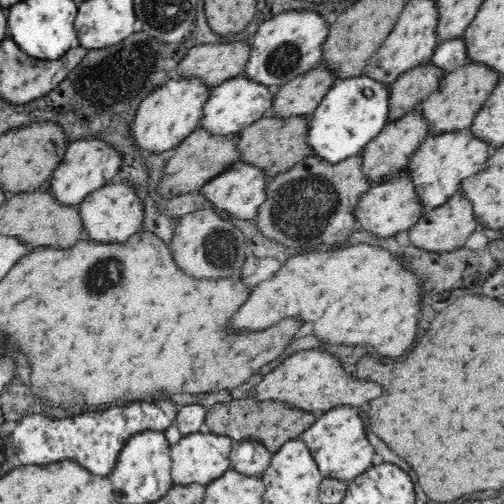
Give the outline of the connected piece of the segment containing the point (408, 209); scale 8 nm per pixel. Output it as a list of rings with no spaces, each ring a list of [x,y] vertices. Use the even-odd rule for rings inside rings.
[[[408,166],[382,178],[383,181],[374,184],[370,190],[360,196],[354,215],[362,230],[367,230],[380,238],[388,238],[388,236],[396,236],[403,230],[409,230],[418,222],[426,208],[416,192],[416,185],[411,172],[408,171]]]

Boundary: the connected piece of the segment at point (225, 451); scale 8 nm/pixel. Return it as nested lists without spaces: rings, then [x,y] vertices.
[[[206,428],[192,434],[184,434],[182,438],[170,446],[171,475],[173,484],[188,485],[190,482],[206,485],[220,478],[230,469],[230,453],[233,442],[228,435],[216,434]]]

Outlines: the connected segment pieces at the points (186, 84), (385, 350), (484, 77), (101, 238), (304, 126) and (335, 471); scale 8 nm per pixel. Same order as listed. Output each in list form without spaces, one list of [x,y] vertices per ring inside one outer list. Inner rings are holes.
[[[178,76],[177,79],[170,79],[140,102],[131,128],[131,140],[144,152],[148,150],[155,153],[170,153],[200,126],[204,118],[204,105],[211,90],[212,87],[196,77]]]
[[[356,244],[348,248],[310,252],[294,256],[278,270],[276,278],[260,282],[246,304],[232,316],[232,328],[236,330],[266,330],[282,318],[302,318],[314,324],[314,332],[324,342],[332,344],[370,344],[382,356],[400,356],[416,340],[416,328],[420,320],[420,282],[384,248],[370,244]]]
[[[468,62],[465,66],[448,72],[444,76],[438,90],[427,96],[420,104],[425,120],[428,121],[429,130],[433,132],[452,132],[452,130],[466,130],[471,128],[472,120],[478,110],[484,106],[496,84],[502,76],[480,62]]]
[[[122,180],[109,182],[98,190],[92,191],[79,206],[79,213],[84,220],[84,228],[88,230],[92,240],[98,242],[124,242],[128,236],[136,234],[142,228],[142,216],[144,216],[144,202],[137,194],[136,185]],[[118,216],[118,218],[112,218]]]
[[[270,113],[260,118],[238,133],[240,160],[263,168],[269,178],[290,170],[292,166],[314,154],[313,148],[307,143],[309,119],[310,116],[286,118]]]
[[[332,406],[330,410],[317,413],[315,421],[298,438],[308,445],[324,477],[339,478],[348,482],[360,476],[372,464],[374,458],[374,448],[366,438],[362,418],[352,406]]]

